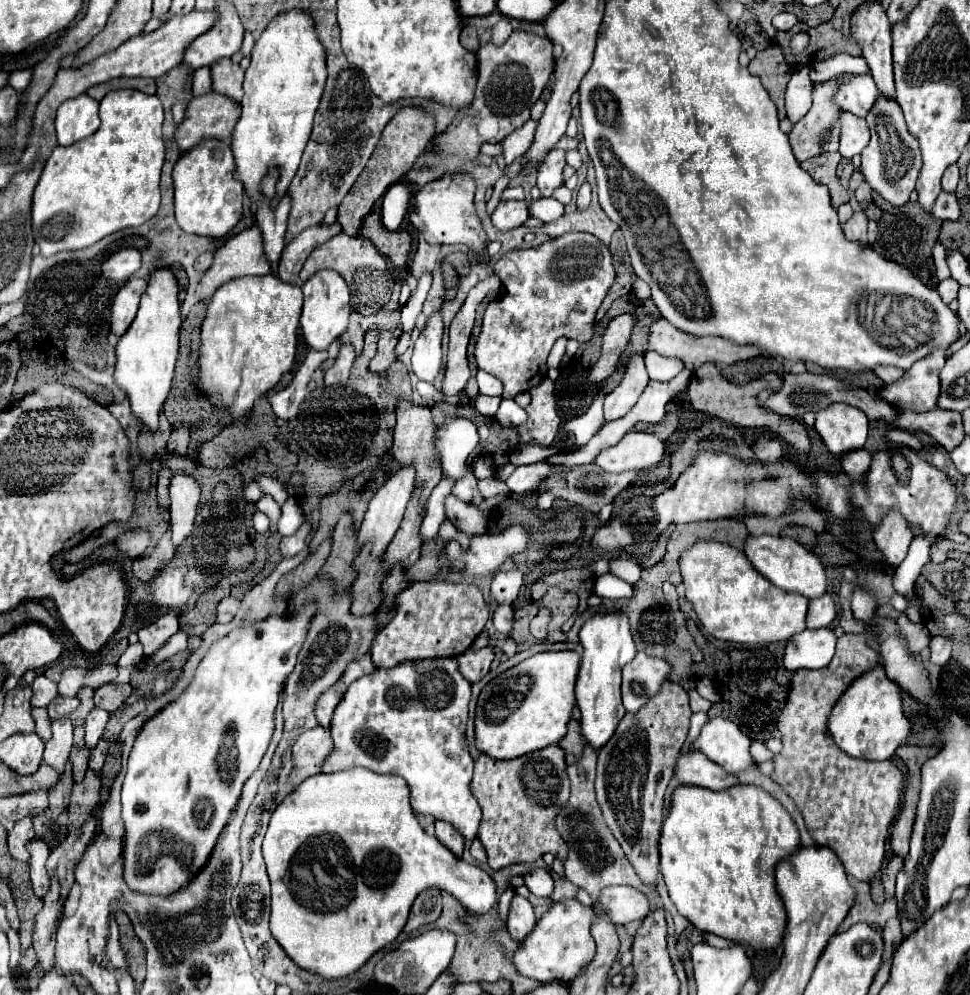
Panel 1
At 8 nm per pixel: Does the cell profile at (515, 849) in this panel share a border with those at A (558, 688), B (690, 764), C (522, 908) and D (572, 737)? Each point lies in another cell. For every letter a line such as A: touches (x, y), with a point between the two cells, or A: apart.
A: touches (517, 756)
B: apart
C: apart
D: touches (564, 752)

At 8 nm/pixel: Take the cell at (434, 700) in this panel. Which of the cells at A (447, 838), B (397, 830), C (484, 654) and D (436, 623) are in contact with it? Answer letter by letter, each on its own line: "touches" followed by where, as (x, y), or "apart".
A: touches (453, 828)
B: touches (382, 774)
C: touches (460, 672)
D: touches (415, 661)

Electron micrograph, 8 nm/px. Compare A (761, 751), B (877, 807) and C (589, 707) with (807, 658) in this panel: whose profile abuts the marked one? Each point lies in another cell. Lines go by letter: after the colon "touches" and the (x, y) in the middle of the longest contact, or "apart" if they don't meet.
A: apart
B: touches (825, 666)
C: apart

